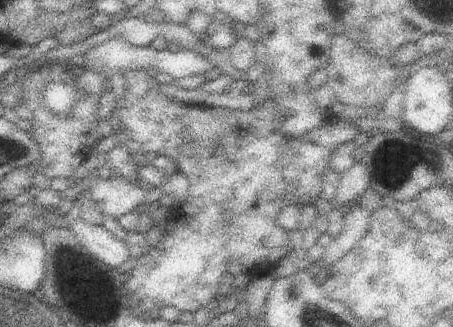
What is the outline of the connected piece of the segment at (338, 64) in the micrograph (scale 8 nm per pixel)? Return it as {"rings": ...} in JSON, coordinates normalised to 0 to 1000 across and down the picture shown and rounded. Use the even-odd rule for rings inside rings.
{"rings":[[[762,101],[740,104],[731,131],[731,153],[720,217],[717,257],[731,266],[731,275],[735,275],[740,294],[744,294],[744,306],[748,306],[748,312],[757,312],[757,318],[784,318],[784,324],[801,324],[801,318],[806,318],[806,306],[819,306],[819,318],[828,312],[828,318],[837,318],[837,324],[848,318],[848,306],[859,300],[859,291],[870,272],[870,251],[876,223],[870,187],[806,159],[777,122],[770,122],[770,116],[762,110]]]}

